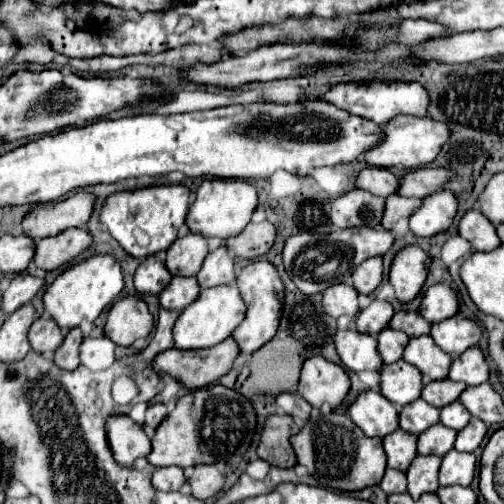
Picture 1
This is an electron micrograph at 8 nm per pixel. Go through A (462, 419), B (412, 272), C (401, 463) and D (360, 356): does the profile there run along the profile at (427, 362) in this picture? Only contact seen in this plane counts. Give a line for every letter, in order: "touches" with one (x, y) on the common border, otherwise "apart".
A: apart
B: apart
C: apart
D: apart

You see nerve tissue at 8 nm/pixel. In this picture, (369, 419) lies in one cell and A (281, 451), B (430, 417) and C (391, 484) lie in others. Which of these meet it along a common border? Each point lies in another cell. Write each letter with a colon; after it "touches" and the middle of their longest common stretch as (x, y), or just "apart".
A: apart
B: touches (399, 417)
C: apart

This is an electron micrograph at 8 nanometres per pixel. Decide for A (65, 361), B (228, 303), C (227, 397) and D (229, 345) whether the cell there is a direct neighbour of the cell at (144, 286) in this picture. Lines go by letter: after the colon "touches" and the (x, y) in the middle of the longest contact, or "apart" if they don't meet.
A: apart
B: apart
C: apart
D: apart

